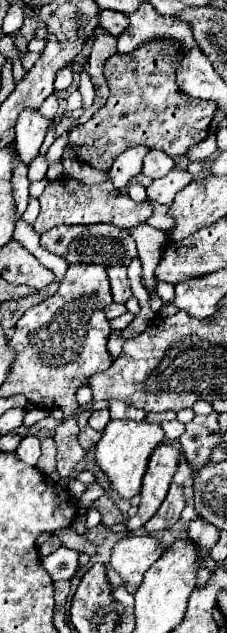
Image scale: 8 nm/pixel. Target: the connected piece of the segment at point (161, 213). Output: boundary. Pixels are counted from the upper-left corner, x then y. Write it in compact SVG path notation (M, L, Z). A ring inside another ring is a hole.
M148 199L148 203L152 203L152 217L148 217L148 225L156 229L168 229L172 225L172 219L168 217L168 207L152 199Z

